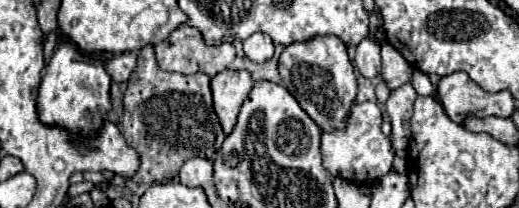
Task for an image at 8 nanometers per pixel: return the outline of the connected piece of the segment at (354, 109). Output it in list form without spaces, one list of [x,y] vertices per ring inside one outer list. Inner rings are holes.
[[[353,103],[343,129],[321,131],[323,167],[331,175],[353,181],[355,185],[375,185],[375,177],[379,177],[379,173],[387,173],[395,157],[391,141],[381,131],[381,123],[383,117],[377,103]]]

